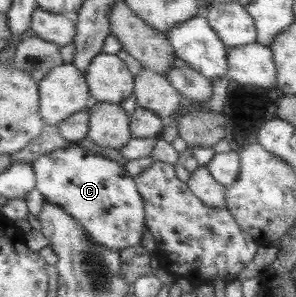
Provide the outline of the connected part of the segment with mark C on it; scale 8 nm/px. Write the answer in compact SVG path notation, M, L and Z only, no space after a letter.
M74 144L39 157L32 163L37 175L35 187L44 202L64 208L100 246L122 250L142 243L147 213L135 178L116 161L86 151Z

